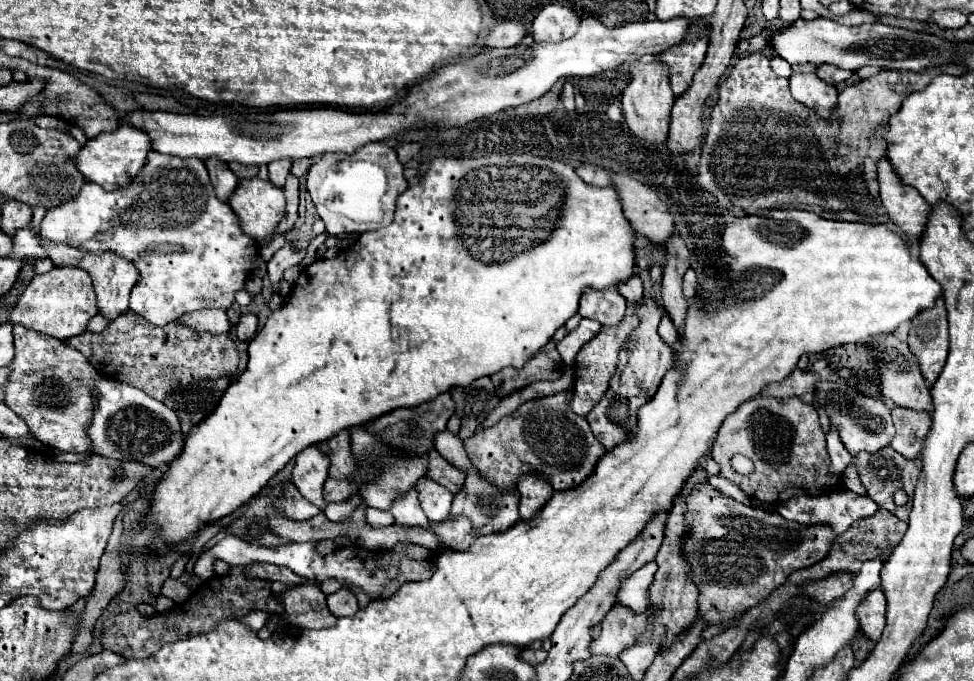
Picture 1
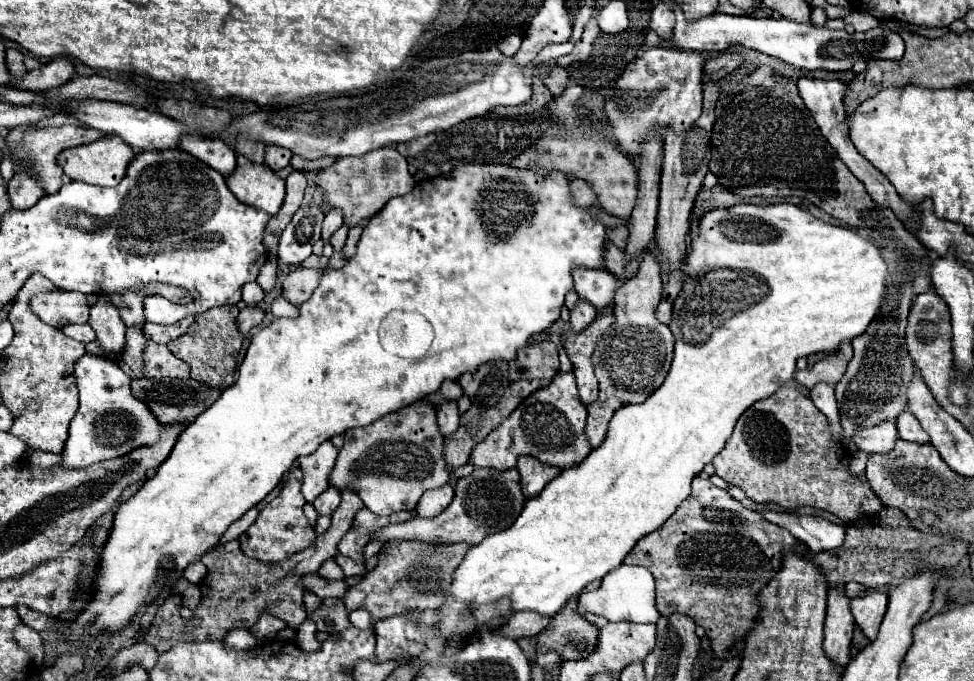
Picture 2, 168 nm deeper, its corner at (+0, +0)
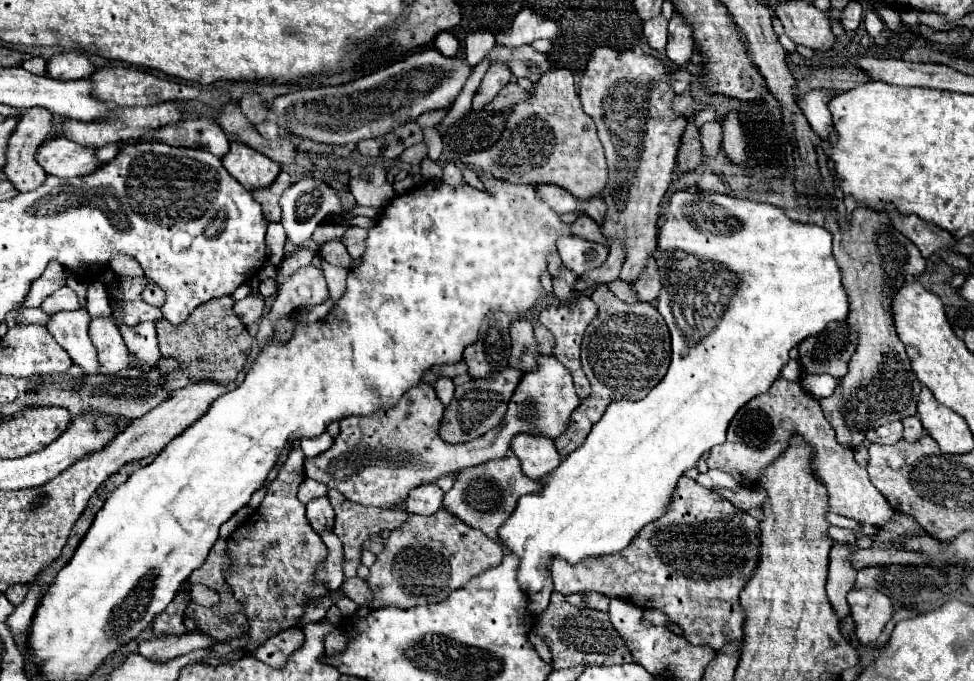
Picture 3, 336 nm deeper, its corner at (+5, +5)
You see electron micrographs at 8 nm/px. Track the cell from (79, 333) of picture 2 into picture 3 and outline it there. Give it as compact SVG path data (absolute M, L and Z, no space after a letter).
M22 308L16 320L18 324L46 324L48 316L40 308Z

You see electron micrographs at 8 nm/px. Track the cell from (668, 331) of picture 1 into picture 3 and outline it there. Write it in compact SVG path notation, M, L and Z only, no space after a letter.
M616 278L612 284L608 284L608 288L620 298L620 300L624 300L624 302L636 302L636 296L634 296L634 292L630 292L630 288L628 288L628 284L624 284L620 278Z

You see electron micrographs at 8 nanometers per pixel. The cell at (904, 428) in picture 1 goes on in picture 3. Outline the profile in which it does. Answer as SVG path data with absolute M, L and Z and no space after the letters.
M916 416L904 418L902 424L904 424L904 438L908 442L916 442L920 436L924 436L924 426L922 426L922 422Z

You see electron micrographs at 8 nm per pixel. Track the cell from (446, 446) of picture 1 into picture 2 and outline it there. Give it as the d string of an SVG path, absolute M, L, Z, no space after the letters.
M443 403L437 409L437 423L439 423L439 431L443 437L449 437L451 433L457 431L459 427L459 413L457 413L457 403Z

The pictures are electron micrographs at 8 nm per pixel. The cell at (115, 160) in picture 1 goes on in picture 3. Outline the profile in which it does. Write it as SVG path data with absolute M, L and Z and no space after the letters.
M54 136L40 144L36 160L46 170L46 174L58 178L86 176L96 168L96 158L92 148L70 142L68 138L54 138Z

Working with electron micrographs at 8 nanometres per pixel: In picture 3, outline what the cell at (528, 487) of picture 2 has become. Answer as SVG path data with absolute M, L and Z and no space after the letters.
M516 434L512 438L512 450L522 462L522 472L528 478L544 480L560 464L560 454L552 440L534 434Z

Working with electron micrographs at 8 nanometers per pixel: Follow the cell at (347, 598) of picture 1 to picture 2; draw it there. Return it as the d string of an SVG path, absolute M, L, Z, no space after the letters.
M393 541L383 547L385 557L379 561L379 567L366 573L365 577L343 595L347 613L363 607L371 613L373 619L387 619L401 615L405 609L435 609L443 603L443 593L451 583L451 575L463 555L467 553L469 543L457 545L431 545L421 541Z

